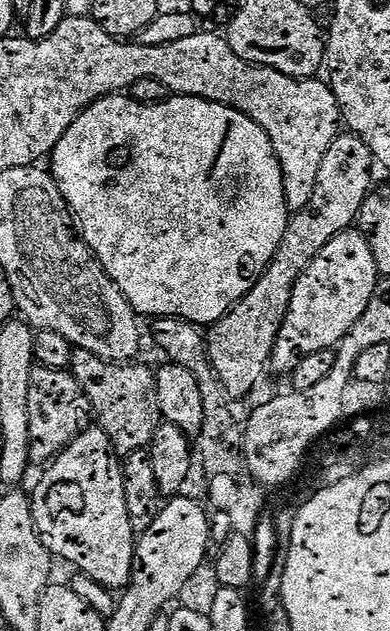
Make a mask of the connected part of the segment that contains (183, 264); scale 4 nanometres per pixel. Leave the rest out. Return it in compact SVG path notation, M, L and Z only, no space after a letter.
M116 92L98 98L92 106L85 108L77 120L57 140L55 149L49 155L49 173L54 178L61 196L67 201L78 233L83 243L91 249L91 253L105 268L105 272L121 288L125 300L135 310L136 315L148 314L148 319L180 318L186 322L194 322L200 328L210 328L226 316L241 299L252 290L256 279L263 274L271 263L273 256L284 239L285 228L291 211L285 204L284 174L277 156L273 152L271 138L249 116L245 116L232 106L220 102L210 102L204 98L194 98L188 94L168 96L164 102L152 106L141 104L123 92Z

